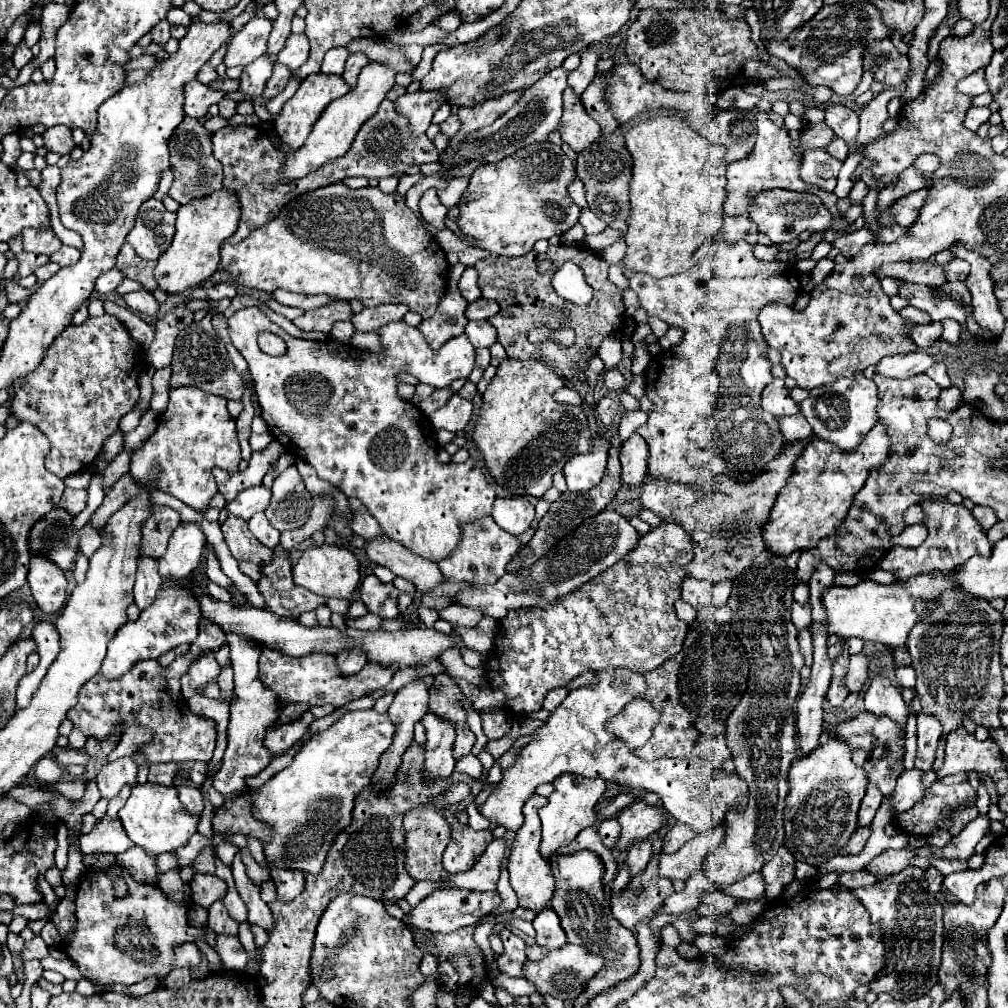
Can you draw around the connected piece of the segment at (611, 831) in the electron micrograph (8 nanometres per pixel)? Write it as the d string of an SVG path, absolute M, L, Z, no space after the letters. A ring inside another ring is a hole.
M607 818L599 824L599 836L607 844L607 848L615 848L615 842L619 840L619 822L615 818Z

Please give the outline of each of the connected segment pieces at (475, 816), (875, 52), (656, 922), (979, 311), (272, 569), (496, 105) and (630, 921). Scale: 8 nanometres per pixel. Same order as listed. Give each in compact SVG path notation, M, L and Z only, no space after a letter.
M475 799L468 805L467 809L468 814L468 825L475 830L484 830L490 826L490 822L479 814Z
M891 38L871 40L863 52L863 70L875 74L875 80L883 86L897 88L907 78L909 58L897 52Z
M662 913L656 916L651 922L651 927L654 931L655 939L656 940L660 939L661 929L663 926L665 926L665 924L669 924L676 921L678 917L679 917L678 914L666 914L666 913Z
M953 246L951 252L961 258L961 260L967 260L971 264L971 272L969 272L969 278L965 280L971 296L973 296L973 316L975 316L975 322L979 322L981 328L987 328L991 330L991 336L993 340L1001 336L1003 332L1003 326L1005 326L1005 318L1003 314L999 312L999 306L997 306L997 298L993 294L993 280L989 276L989 260L983 258L981 254L973 254L971 250L967 250L965 246Z
M283 546L273 548L271 562L263 562L261 580L257 582L259 594L265 598L265 610L279 614L281 618L299 618L305 612L317 610L325 604L323 596L299 588L291 580L289 550Z
M513 90L511 94L503 94L499 98L491 98L491 102L481 102L479 106L469 106L469 108L459 108L459 120L463 124L463 128L459 130L457 136L451 138L451 144L449 148L459 148L459 142L473 130L477 128L483 128L483 126L489 126L491 122L495 122L501 114L505 114L517 100L519 100L519 94L523 90Z
M653 856L649 866L627 884L627 888L611 898L613 918L635 934L635 924L655 914L655 906L663 906L663 900L673 894L673 884L657 874L659 856Z

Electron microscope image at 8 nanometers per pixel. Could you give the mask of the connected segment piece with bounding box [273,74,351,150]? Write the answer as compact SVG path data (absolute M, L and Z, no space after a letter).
M311 74L311 76L307 76L307 78L301 82L299 90L295 92L295 96L285 102L281 114L279 114L279 116L275 118L275 122L273 122L273 128L275 128L277 136L281 138L281 142L287 144L287 146L291 146L293 150L301 148L301 146L305 144L305 140L307 140L313 124L317 122L317 118L319 118L319 116L323 114L323 110L327 108L327 104L333 102L335 98L345 96L349 90L351 90L351 88L347 86L347 82L345 82L341 76L333 76L333 74Z

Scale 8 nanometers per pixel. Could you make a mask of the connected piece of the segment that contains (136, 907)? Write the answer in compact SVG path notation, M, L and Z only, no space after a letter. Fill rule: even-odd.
M115 868L109 874L89 870L83 874L79 890L77 890L77 926L75 926L75 934L73 934L71 942L67 942L67 956L79 966L83 976L87 976L89 980L99 982L99 984L131 986L149 976L163 980L165 974L171 970L173 948L179 944L191 942L197 934L203 934L201 928L189 926L187 912L189 912L187 906L173 902L157 886L135 882L125 868ZM117 874L123 874L127 878L129 892L131 892L127 898L121 898L121 900L113 896L113 886L111 886L111 882Z

